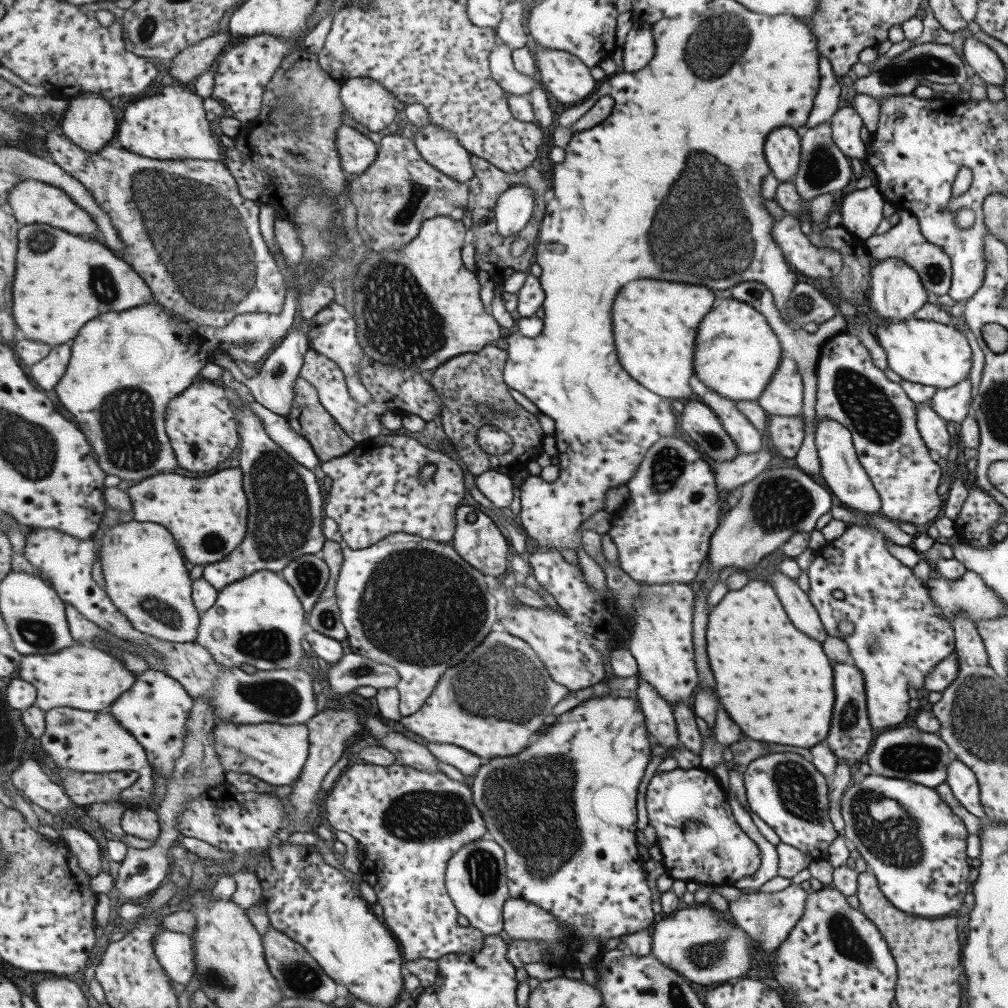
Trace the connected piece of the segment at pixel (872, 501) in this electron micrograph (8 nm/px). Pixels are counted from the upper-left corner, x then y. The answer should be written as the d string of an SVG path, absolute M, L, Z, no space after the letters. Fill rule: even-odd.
M822 418L815 425L815 448L817 460L819 460L819 474L823 482L831 491L836 504L849 510L858 510L865 515L873 516L880 512L880 499L863 467L857 462L851 434L841 424L831 421L830 418Z

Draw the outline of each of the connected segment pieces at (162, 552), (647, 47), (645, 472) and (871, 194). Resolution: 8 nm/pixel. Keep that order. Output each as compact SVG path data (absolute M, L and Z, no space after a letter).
M134 518L108 528L102 536L100 560L105 574L104 586L111 600L137 630L172 643L195 642L202 615L194 604L194 580L189 576L187 560L172 532L155 522L139 522Z
M633 24L622 46L623 67L627 72L643 68L654 53L654 38L650 27Z
M679 436L659 438L643 458L643 470L627 486L629 502L612 518L607 532L618 550L620 567L648 585L689 584L706 559L710 536L719 524L719 498L707 460Z
M876 185L852 190L839 206L840 227L852 232L860 239L869 238L882 220L883 197Z

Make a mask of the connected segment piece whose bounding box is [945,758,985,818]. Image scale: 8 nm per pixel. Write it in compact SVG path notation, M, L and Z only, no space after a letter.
M953 759L946 766L945 783L952 795L965 810L977 818L984 818L984 810L978 797L978 784L975 775L960 760Z

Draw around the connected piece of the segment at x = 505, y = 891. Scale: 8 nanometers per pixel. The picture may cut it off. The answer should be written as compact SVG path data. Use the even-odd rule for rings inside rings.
M486 837L462 846L448 862L446 887L459 913L485 936L497 936L506 930L504 908L510 901L506 850L495 839Z

